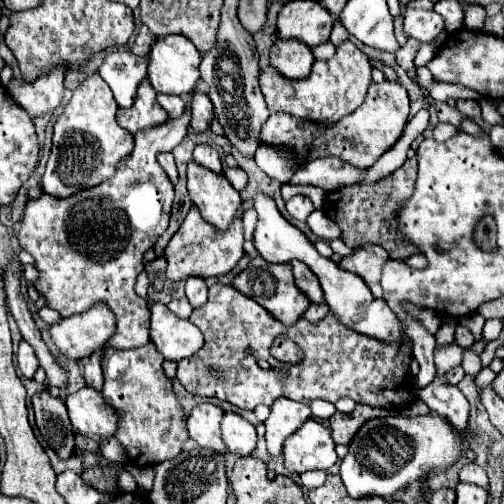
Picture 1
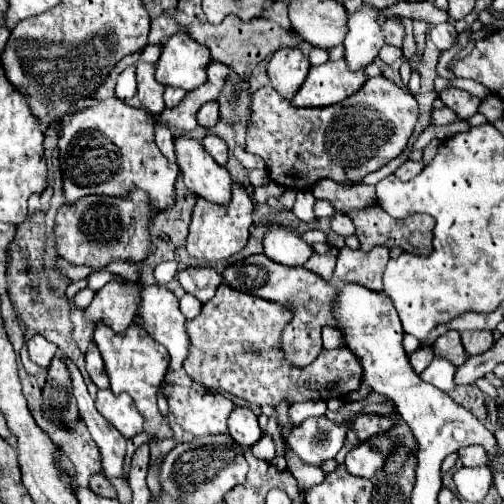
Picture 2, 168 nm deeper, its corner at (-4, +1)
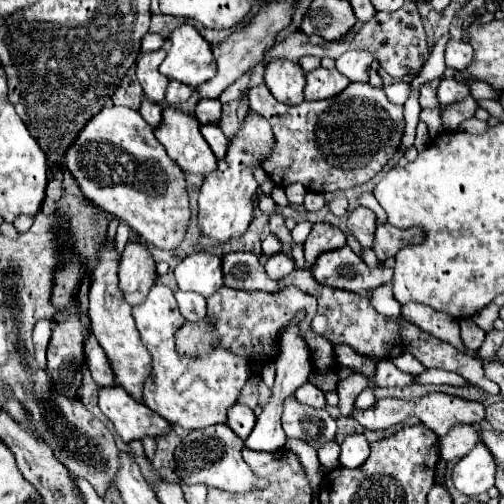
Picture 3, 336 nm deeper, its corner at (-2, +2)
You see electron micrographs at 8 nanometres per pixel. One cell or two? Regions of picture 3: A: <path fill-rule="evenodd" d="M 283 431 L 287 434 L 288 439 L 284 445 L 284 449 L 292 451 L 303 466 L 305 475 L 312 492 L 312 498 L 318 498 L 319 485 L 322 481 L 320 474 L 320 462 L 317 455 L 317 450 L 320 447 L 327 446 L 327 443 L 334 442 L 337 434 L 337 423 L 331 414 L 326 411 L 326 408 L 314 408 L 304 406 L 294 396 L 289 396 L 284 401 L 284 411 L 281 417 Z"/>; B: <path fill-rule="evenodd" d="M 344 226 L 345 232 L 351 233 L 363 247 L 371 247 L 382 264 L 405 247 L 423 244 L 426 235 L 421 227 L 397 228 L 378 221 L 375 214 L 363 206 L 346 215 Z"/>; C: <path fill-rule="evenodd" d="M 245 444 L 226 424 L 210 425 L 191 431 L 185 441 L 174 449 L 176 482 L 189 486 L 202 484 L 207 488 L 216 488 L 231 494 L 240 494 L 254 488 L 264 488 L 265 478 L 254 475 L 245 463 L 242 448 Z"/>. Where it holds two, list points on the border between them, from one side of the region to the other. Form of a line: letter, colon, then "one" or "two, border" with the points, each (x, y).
A: two, border (288, 438), (302, 439), (316, 450)
B: two, border (376, 220), (371, 239), (372, 247)
C: one

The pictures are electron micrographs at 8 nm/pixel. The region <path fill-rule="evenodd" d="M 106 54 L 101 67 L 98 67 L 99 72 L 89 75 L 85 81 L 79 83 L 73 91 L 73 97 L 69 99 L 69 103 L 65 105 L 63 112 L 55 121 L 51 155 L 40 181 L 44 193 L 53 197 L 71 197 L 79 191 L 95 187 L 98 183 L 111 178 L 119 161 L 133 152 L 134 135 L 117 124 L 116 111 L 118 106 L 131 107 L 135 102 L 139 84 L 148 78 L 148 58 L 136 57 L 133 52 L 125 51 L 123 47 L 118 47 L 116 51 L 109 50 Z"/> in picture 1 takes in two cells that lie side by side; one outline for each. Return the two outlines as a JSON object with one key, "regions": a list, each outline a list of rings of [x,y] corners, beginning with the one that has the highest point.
{"regions":[[[[109,50],[99,68],[99,75],[109,85],[118,106],[131,107],[139,84],[148,78],[148,58],[136,57],[130,50]]],[[[99,73],[79,83],[53,127],[51,155],[40,181],[44,193],[58,198],[71,197],[113,176],[119,161],[134,149],[134,135],[117,124],[117,109],[115,96]]]]}

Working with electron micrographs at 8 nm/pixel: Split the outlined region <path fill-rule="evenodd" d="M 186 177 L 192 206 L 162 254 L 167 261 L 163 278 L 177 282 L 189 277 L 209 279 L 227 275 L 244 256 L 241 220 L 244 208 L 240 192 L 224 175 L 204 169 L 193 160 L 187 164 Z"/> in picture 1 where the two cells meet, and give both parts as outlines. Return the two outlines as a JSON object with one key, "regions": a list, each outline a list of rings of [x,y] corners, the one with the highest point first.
{"regions":[[[[193,162],[187,164],[187,189],[192,201],[192,204],[199,208],[200,215],[218,232],[225,233],[229,229],[237,214],[242,214],[243,201],[237,189],[234,189],[233,184],[222,174],[215,174],[209,169],[204,169],[203,166]]],[[[192,204],[185,220],[171,237],[162,254],[167,261],[167,270],[164,272],[163,278],[177,282],[187,280],[189,277],[209,279],[227,275],[244,256],[244,228],[241,217],[242,214],[237,214],[229,229],[226,229],[225,233],[221,233],[205,222],[200,215],[199,208]]]]}

